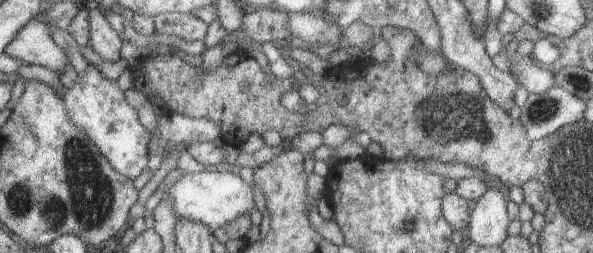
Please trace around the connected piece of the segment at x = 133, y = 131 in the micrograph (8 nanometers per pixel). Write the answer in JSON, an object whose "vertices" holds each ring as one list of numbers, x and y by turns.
{"vertices":[[89,62,85,73,78,74,73,87,61,85,59,74,41,66,22,64,16,70,16,76,19,78,32,76,37,81,55,88,61,94,73,123,78,128,84,129,96,142,97,148,108,158,108,162,116,172,135,181,147,168,149,132,141,126,137,112,125,102,125,96,117,86,117,81,105,78,97,68,92,68]]}

